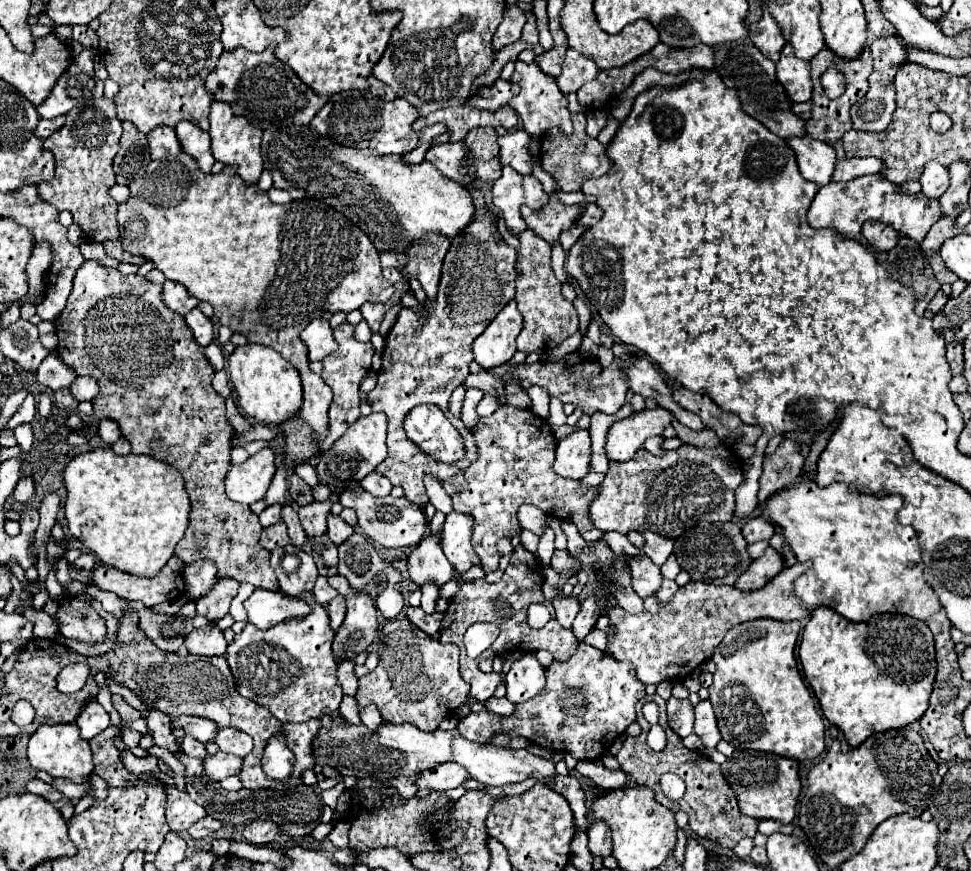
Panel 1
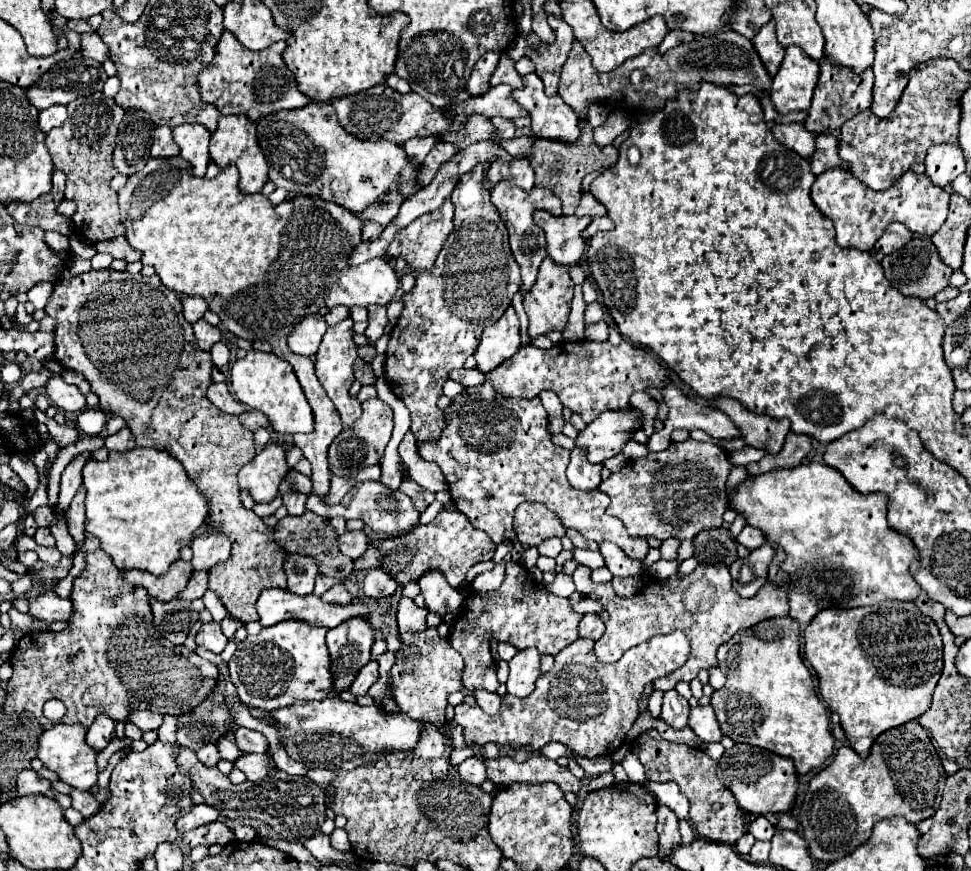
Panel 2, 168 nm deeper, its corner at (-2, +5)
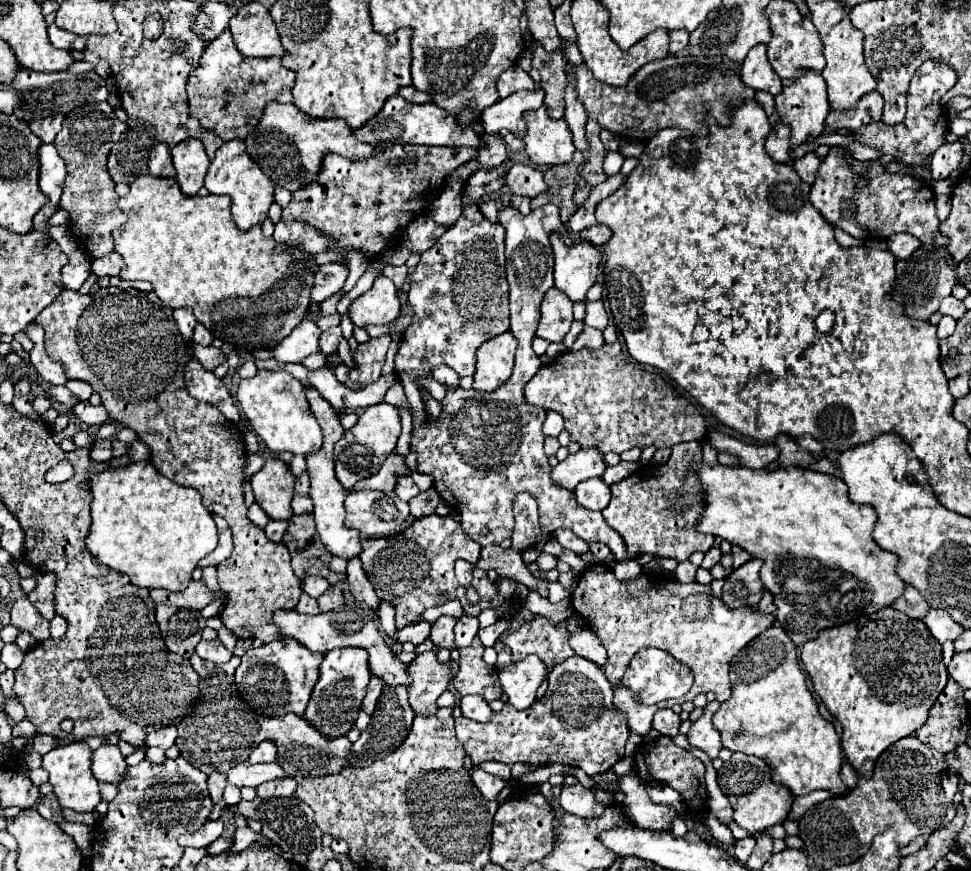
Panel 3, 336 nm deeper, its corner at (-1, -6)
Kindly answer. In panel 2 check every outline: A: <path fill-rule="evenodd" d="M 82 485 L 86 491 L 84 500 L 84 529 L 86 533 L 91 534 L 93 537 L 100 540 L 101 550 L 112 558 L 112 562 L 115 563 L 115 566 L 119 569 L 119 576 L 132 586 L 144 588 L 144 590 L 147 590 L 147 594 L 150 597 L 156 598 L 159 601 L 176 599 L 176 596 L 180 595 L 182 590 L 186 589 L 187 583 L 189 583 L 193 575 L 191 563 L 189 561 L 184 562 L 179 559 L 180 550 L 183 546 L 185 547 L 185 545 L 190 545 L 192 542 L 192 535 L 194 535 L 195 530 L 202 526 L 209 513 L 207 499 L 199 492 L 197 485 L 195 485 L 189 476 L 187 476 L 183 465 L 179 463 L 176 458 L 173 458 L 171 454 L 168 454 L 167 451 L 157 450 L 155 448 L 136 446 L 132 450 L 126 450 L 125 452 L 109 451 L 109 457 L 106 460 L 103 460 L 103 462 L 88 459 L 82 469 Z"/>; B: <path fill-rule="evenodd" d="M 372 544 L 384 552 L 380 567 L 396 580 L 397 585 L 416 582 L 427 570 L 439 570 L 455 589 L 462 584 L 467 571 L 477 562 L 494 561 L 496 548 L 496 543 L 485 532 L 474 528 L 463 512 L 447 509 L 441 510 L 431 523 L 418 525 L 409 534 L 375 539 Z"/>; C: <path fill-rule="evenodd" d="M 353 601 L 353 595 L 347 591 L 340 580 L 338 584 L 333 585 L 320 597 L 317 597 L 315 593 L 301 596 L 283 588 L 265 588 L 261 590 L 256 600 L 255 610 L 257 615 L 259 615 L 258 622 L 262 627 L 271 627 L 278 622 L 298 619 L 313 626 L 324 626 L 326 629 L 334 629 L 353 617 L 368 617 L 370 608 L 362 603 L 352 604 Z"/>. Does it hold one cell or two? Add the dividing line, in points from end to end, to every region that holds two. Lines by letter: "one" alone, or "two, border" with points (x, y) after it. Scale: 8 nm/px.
A: two, border (178, 559), (161, 574), (138, 568), (123, 568), (119, 571)
B: one
C: two, border (320, 596), (323, 600), (338, 605), (351, 603)

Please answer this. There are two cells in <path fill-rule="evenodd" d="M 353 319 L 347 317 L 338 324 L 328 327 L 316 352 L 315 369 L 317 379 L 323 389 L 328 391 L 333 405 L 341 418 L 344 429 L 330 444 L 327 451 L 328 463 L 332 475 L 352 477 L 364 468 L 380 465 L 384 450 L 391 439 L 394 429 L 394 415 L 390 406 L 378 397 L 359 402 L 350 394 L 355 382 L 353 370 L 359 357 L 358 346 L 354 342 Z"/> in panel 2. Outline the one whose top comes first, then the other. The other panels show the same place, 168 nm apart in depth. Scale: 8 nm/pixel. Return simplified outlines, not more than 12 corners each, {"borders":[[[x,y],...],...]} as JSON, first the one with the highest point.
{"borders":[[[353,319],[328,327],[316,352],[317,379],[344,428],[361,417],[350,394],[359,357]],[[362,402],[361,417],[327,451],[332,475],[380,465],[394,429],[390,406]]]}

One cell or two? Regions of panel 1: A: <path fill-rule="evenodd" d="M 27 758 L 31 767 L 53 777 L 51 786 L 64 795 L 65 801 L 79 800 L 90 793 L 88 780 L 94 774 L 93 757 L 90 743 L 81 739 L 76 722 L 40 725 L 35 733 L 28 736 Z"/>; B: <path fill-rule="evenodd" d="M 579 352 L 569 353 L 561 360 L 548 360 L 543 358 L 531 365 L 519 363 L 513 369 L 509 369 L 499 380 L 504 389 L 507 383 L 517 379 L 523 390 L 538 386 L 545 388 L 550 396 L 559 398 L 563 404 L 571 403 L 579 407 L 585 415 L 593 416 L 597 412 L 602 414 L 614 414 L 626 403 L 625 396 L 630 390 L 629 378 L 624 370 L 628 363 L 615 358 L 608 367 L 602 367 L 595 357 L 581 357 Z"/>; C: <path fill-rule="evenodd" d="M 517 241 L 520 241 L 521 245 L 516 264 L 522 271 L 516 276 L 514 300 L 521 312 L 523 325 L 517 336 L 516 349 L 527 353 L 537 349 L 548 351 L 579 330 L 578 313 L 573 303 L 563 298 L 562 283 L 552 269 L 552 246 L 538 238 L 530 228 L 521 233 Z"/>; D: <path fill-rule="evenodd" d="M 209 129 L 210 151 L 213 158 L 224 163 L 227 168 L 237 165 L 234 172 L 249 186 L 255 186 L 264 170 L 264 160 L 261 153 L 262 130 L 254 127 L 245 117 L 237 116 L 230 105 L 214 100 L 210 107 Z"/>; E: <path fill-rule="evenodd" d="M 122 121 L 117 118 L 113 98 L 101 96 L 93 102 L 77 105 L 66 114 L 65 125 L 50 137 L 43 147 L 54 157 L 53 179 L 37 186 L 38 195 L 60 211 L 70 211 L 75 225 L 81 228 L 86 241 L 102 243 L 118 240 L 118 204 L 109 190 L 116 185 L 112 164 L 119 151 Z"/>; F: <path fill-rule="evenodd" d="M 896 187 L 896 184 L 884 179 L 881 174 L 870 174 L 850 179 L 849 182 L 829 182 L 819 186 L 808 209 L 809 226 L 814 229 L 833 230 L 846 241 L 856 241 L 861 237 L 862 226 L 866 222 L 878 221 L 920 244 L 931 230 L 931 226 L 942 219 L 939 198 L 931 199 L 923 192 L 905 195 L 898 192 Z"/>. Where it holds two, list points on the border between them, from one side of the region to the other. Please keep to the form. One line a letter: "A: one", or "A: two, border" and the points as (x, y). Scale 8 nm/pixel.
A: two, border (53, 778), (61, 777), (74, 783), (87, 782)
B: one
C: one
D: one
E: one
F: one

